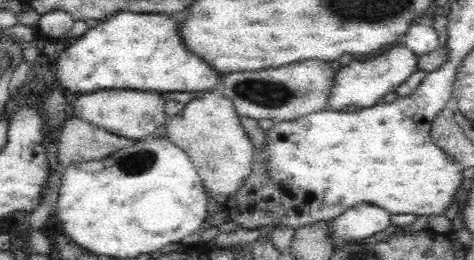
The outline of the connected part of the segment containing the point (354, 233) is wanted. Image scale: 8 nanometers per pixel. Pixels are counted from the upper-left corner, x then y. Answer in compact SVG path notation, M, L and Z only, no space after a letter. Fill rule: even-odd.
M360 203L334 219L335 237L344 241L384 234L392 228L390 214L374 204Z

